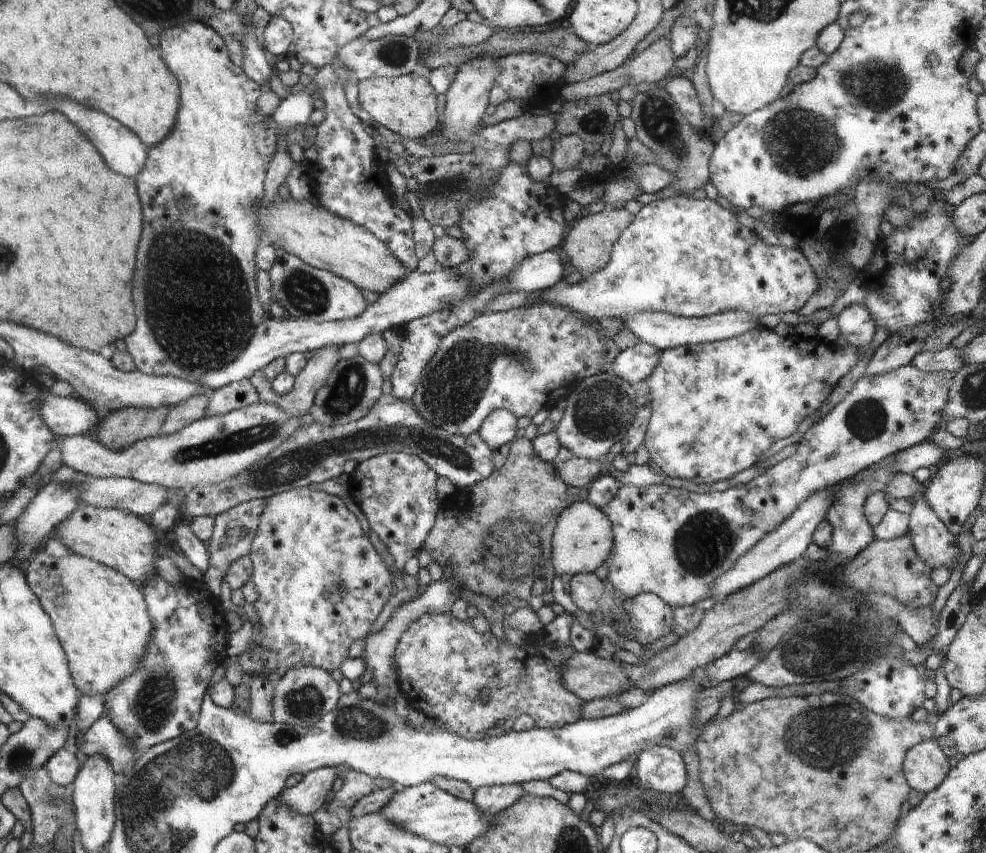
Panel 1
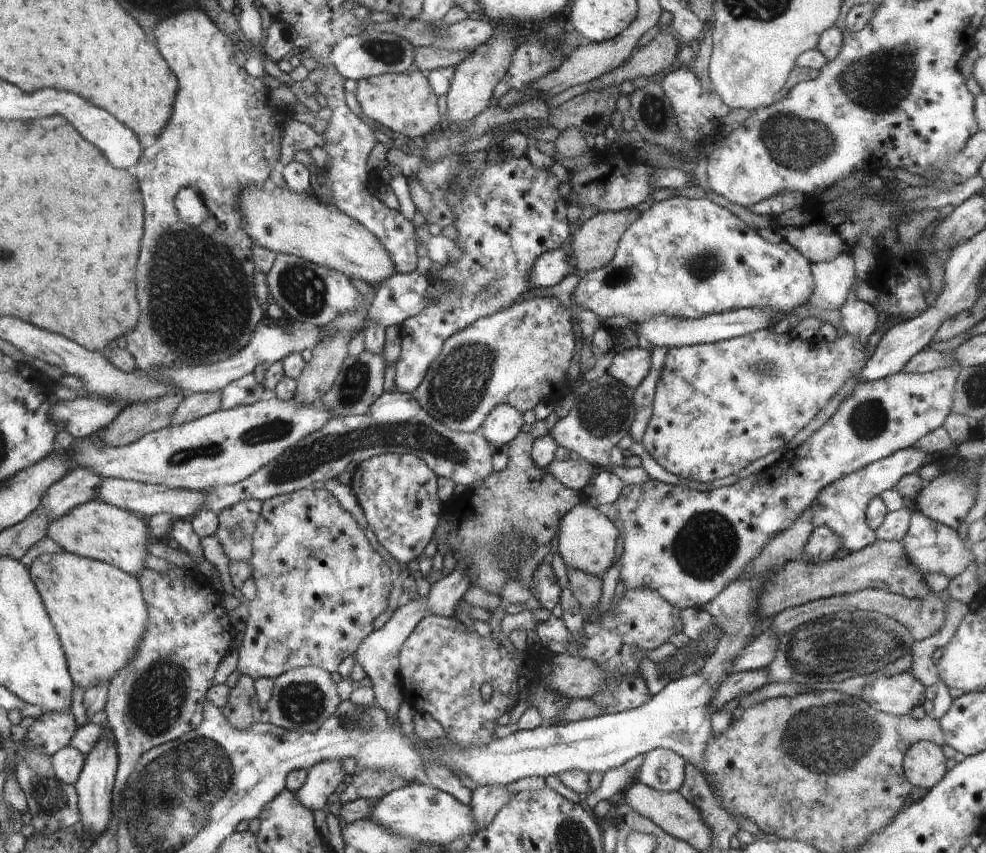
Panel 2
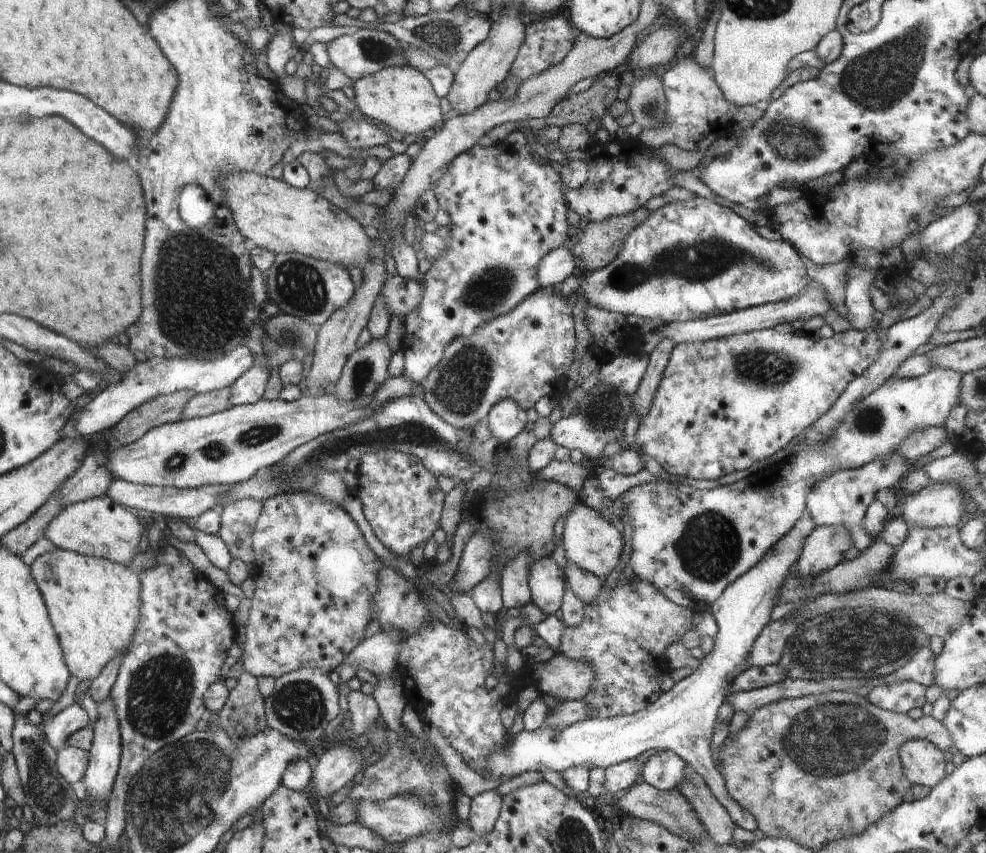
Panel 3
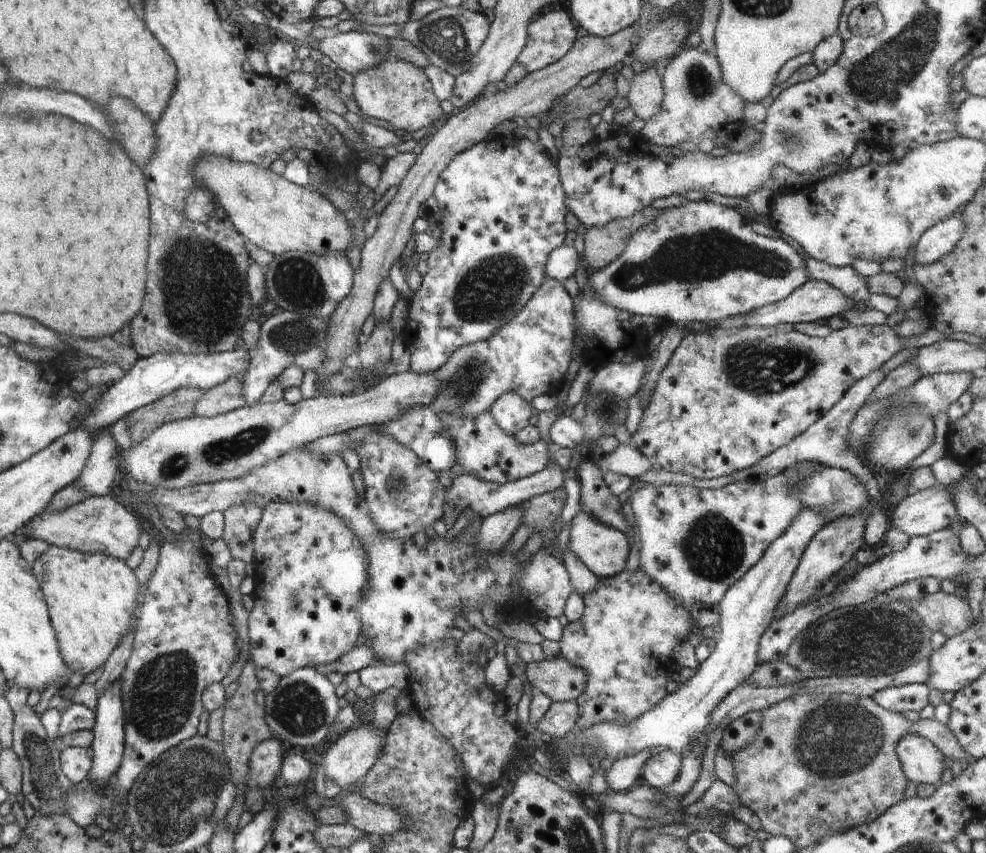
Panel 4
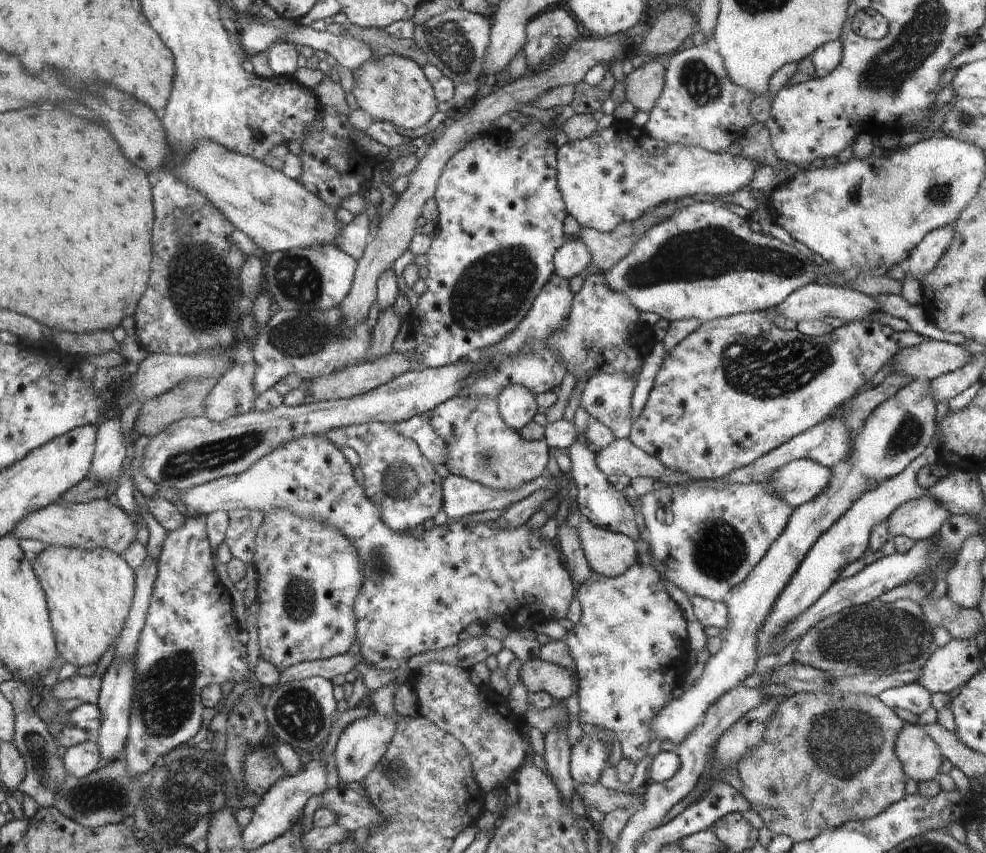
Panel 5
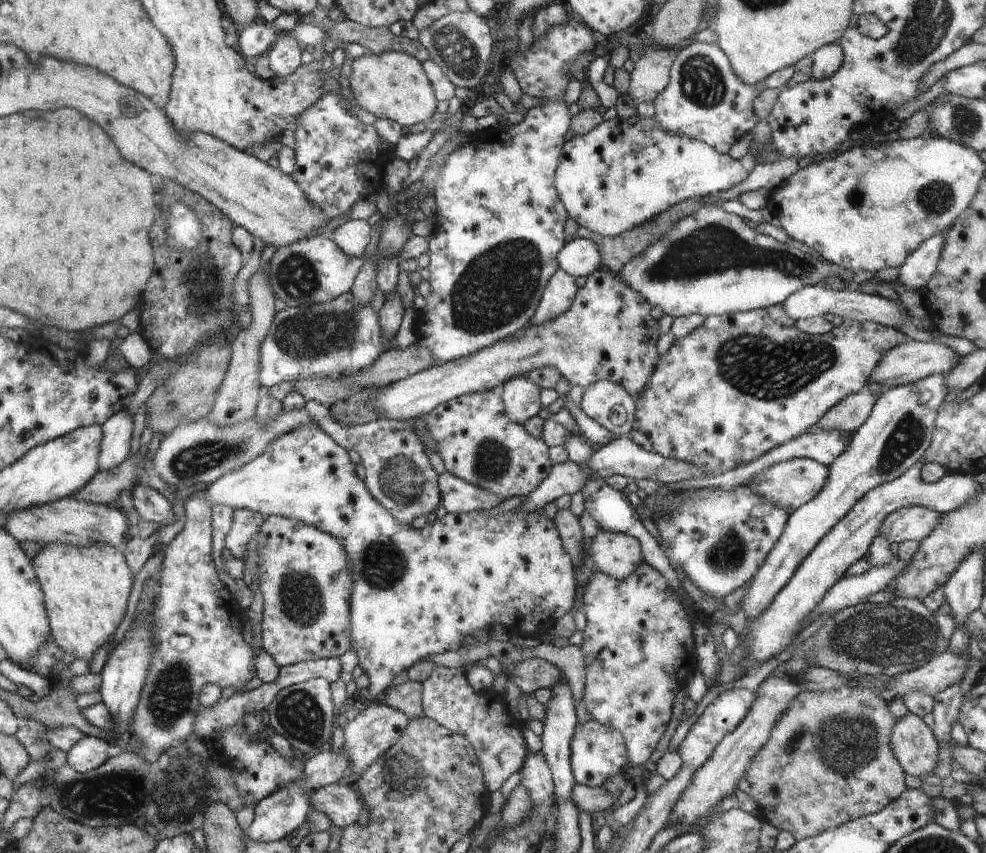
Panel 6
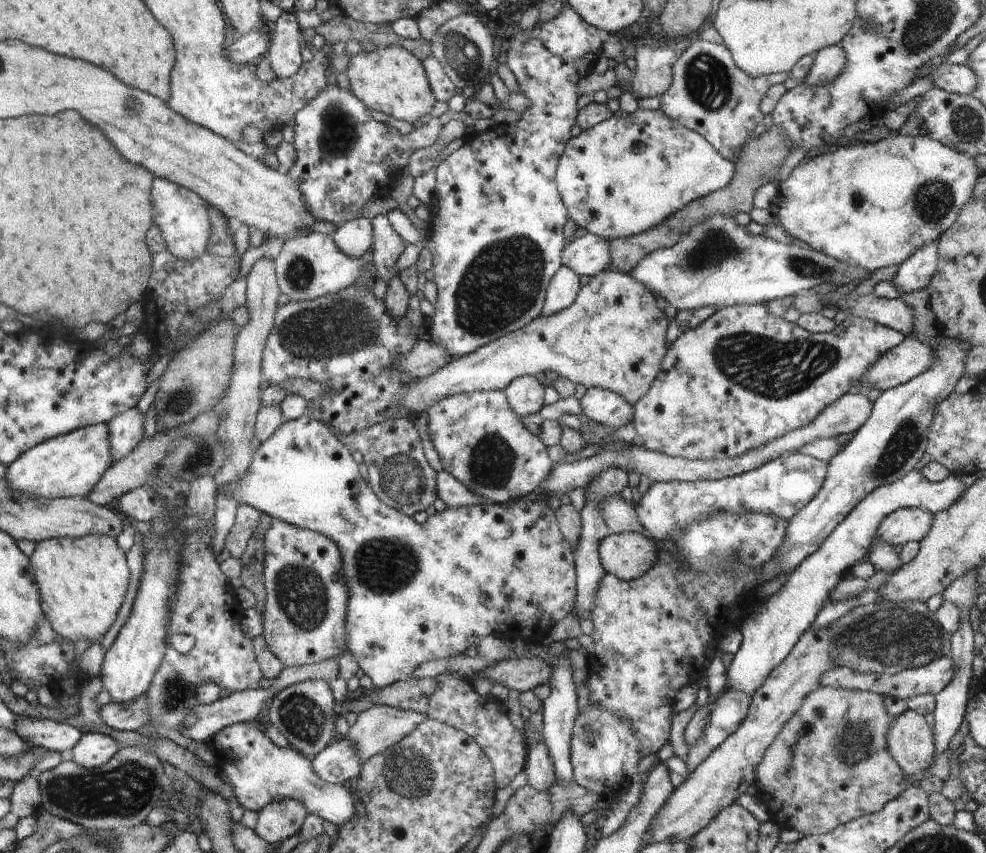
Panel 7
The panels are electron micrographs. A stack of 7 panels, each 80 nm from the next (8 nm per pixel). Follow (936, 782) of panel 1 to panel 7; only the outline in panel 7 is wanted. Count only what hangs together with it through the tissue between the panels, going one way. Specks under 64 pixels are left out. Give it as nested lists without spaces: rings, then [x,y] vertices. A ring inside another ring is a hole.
[[[907,709],[893,719],[887,734],[887,745],[892,758],[905,774],[918,774],[935,760],[935,740],[924,715]]]

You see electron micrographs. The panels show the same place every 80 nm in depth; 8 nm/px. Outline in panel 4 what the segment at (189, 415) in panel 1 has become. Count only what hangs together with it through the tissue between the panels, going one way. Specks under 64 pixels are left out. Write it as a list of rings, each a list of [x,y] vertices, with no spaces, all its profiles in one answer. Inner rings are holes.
[[[244,372],[230,376],[222,385],[214,386],[204,392],[203,398],[195,406],[194,414],[207,418],[213,418],[218,414],[227,414],[246,405],[242,396],[242,378]]]

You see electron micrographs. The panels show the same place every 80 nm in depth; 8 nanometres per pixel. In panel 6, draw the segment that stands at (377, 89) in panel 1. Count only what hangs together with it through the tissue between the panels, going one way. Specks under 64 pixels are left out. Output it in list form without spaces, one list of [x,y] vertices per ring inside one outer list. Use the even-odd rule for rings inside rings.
[[[400,51],[364,54],[351,62],[349,82],[358,108],[372,112],[379,119],[390,119],[410,128],[426,124],[436,112],[436,94],[432,92],[431,79],[426,78],[420,61]]]

